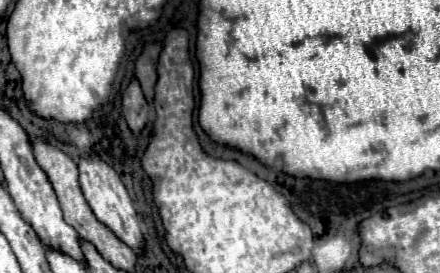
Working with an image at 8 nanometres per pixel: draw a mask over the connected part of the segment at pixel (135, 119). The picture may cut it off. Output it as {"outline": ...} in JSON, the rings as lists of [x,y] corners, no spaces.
{"outline":[[[137,79],[129,81],[127,89],[123,91],[123,101],[121,103],[123,103],[123,117],[125,117],[127,125],[129,125],[129,129],[133,133],[139,133],[147,123],[149,103],[145,101]]]}

